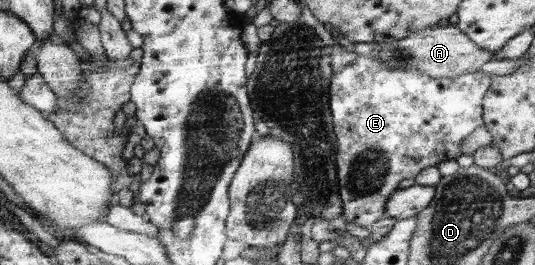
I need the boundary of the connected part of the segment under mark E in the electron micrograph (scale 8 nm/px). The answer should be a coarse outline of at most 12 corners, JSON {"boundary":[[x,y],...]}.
{"boundary":[[358,55],[331,113],[346,222],[461,156],[493,77]]}

